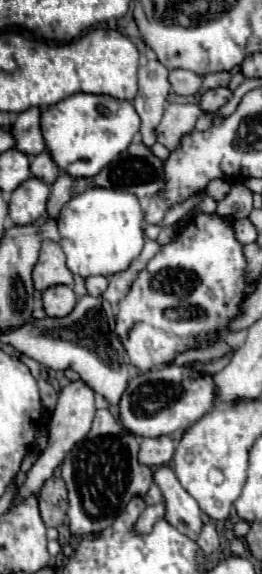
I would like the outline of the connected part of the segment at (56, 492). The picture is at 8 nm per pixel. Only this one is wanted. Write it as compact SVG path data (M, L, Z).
M50 477L40 493L36 495L40 503L40 515L46 527L60 527L66 519L68 509L68 495L62 477Z

